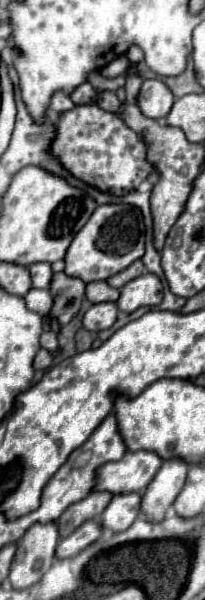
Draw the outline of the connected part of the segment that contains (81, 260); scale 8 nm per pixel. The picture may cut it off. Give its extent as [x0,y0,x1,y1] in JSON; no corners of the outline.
[64,203,144,283]

